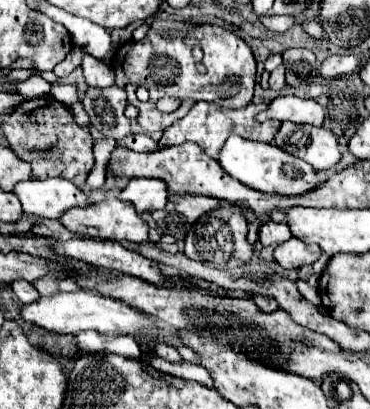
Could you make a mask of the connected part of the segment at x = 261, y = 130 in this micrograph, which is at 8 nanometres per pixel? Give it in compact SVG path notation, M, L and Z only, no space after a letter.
M199 101L193 105L193 109L179 121L175 121L171 127L165 129L163 137L159 139L159 147L171 147L171 145L181 145L185 141L193 141L197 143L209 157L217 159L219 157L219 151L223 149L227 137L231 133L243 137L243 139L249 139L249 141L261 141L261 143L271 143L275 133L279 131L279 121L263 121L259 123L257 121L257 115L261 111L265 111L267 105L265 103L249 103L241 109L225 109L221 105L215 105L215 103L205 103L205 101Z

